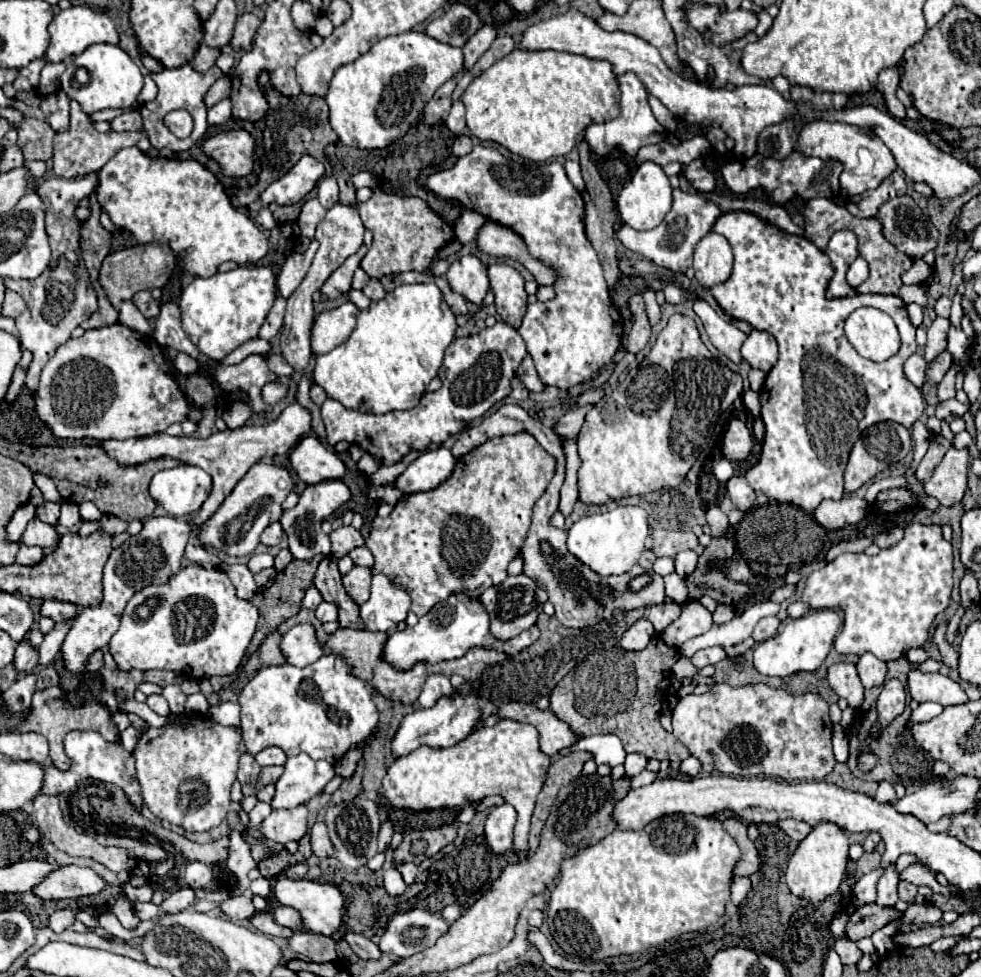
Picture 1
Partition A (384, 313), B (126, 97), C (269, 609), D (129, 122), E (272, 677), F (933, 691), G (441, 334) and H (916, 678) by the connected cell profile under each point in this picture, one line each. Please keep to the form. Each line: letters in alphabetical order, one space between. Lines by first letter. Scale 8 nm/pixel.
A G
B
C
D
E
F H

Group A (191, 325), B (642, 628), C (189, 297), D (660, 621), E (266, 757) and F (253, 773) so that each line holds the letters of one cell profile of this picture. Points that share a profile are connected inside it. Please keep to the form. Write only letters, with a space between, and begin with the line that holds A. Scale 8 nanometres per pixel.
A C
B
D
E
F

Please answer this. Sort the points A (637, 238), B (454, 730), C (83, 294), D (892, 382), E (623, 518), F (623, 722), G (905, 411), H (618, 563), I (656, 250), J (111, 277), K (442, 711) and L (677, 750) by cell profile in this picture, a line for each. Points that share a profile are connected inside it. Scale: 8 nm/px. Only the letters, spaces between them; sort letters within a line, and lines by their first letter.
A I
B K
C
D G
E H
F L
J

